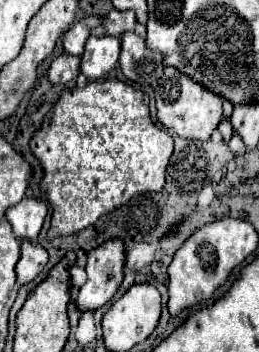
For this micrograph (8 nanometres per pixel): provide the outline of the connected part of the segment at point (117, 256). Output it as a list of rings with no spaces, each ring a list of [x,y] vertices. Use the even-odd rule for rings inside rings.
[[[118,239],[106,241],[88,253],[88,281],[80,287],[80,293],[76,297],[76,307],[80,313],[96,311],[114,297],[122,283],[124,259],[124,243]]]

